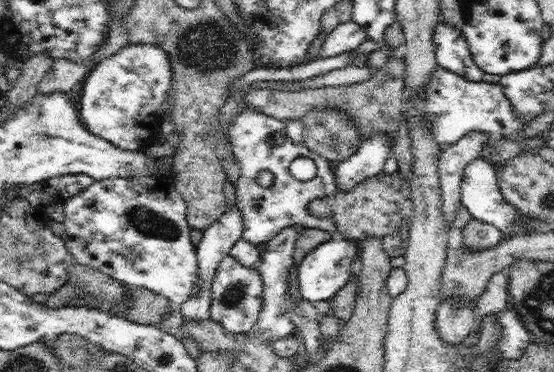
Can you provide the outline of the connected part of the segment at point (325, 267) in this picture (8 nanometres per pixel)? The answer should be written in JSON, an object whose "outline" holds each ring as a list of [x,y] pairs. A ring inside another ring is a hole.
{"outline":[[[336,235],[328,242],[319,245],[306,255],[298,265],[298,288],[303,300],[319,303],[320,300],[331,299],[351,277],[352,265],[359,256],[360,245]]]}

